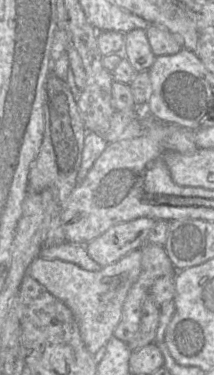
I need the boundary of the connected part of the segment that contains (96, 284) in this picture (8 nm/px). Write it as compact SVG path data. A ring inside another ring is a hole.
M137 249L99 271L87 271L58 259L37 257L29 266L28 274L72 311L81 338L87 350L94 355L114 336L124 301L140 274L141 257L141 249Z

